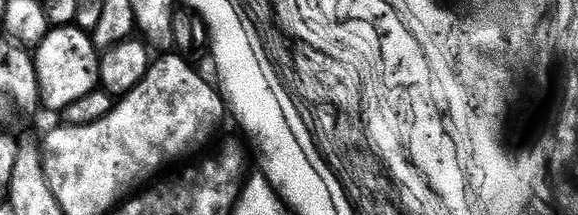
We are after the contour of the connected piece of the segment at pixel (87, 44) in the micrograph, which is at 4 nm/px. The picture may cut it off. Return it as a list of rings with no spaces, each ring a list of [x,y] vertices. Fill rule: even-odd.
[[[75,24],[49,29],[48,35],[35,47],[34,57],[43,109],[67,111],[74,100],[100,86],[101,55],[96,49],[95,41]]]

